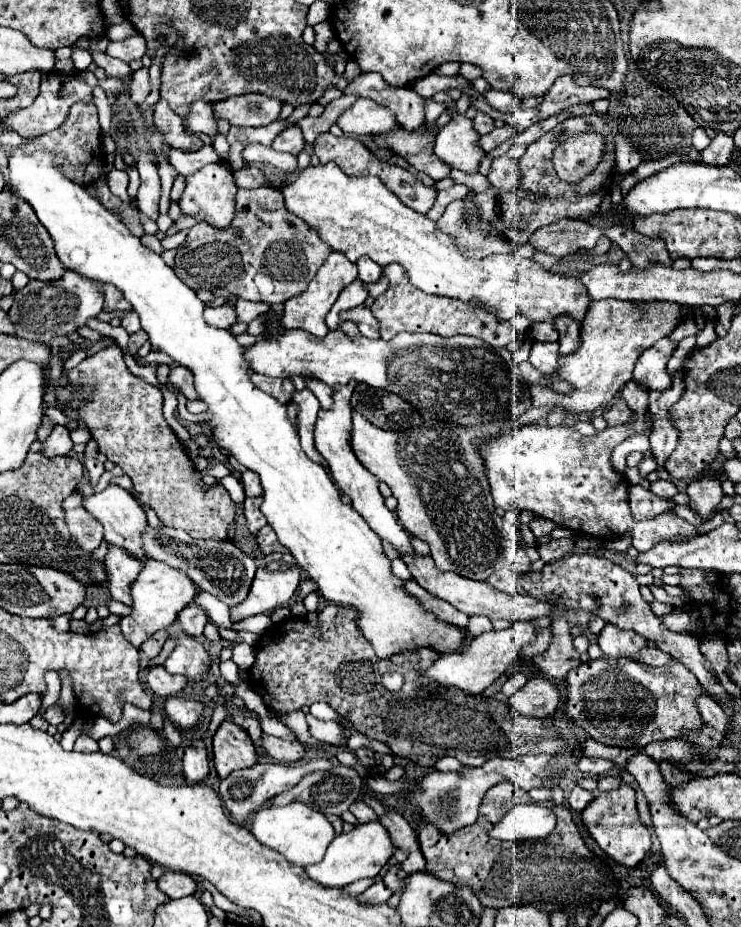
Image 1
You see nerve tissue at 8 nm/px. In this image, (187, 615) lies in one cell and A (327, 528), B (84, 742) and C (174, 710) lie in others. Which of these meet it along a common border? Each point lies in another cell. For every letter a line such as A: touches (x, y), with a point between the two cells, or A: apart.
A: apart
B: apart
C: apart

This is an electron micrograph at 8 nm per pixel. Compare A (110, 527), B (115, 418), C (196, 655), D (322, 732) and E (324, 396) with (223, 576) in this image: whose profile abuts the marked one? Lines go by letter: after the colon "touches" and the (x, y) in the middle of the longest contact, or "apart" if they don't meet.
A: touches (142, 544)
B: touches (196, 538)
C: apart
D: apart
E: apart

